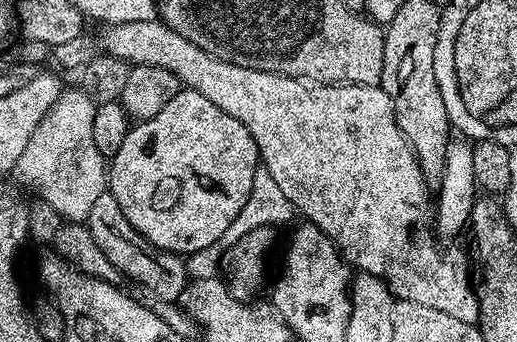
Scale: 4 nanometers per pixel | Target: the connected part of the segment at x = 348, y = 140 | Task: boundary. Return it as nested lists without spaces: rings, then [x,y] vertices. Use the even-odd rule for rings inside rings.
[[[157,18],[115,23],[107,31],[110,32],[100,39],[105,54],[131,65],[160,65],[160,69],[168,69],[168,73],[176,76],[183,88],[200,93],[200,97],[208,97],[212,105],[243,123],[258,147],[260,163],[272,173],[293,210],[299,216],[302,214],[303,220],[316,224],[338,247],[351,268],[382,279],[395,300],[428,305],[428,309],[452,313],[452,317],[472,325],[481,320],[467,250],[465,253],[460,247],[448,249],[446,245],[438,248],[435,236],[422,231],[418,224],[426,215],[428,184],[422,178],[410,142],[398,127],[394,102],[381,86],[331,85],[232,65],[212,57],[212,53],[204,53],[204,49],[196,49],[192,41],[180,37],[180,33],[168,29],[168,25]]]

